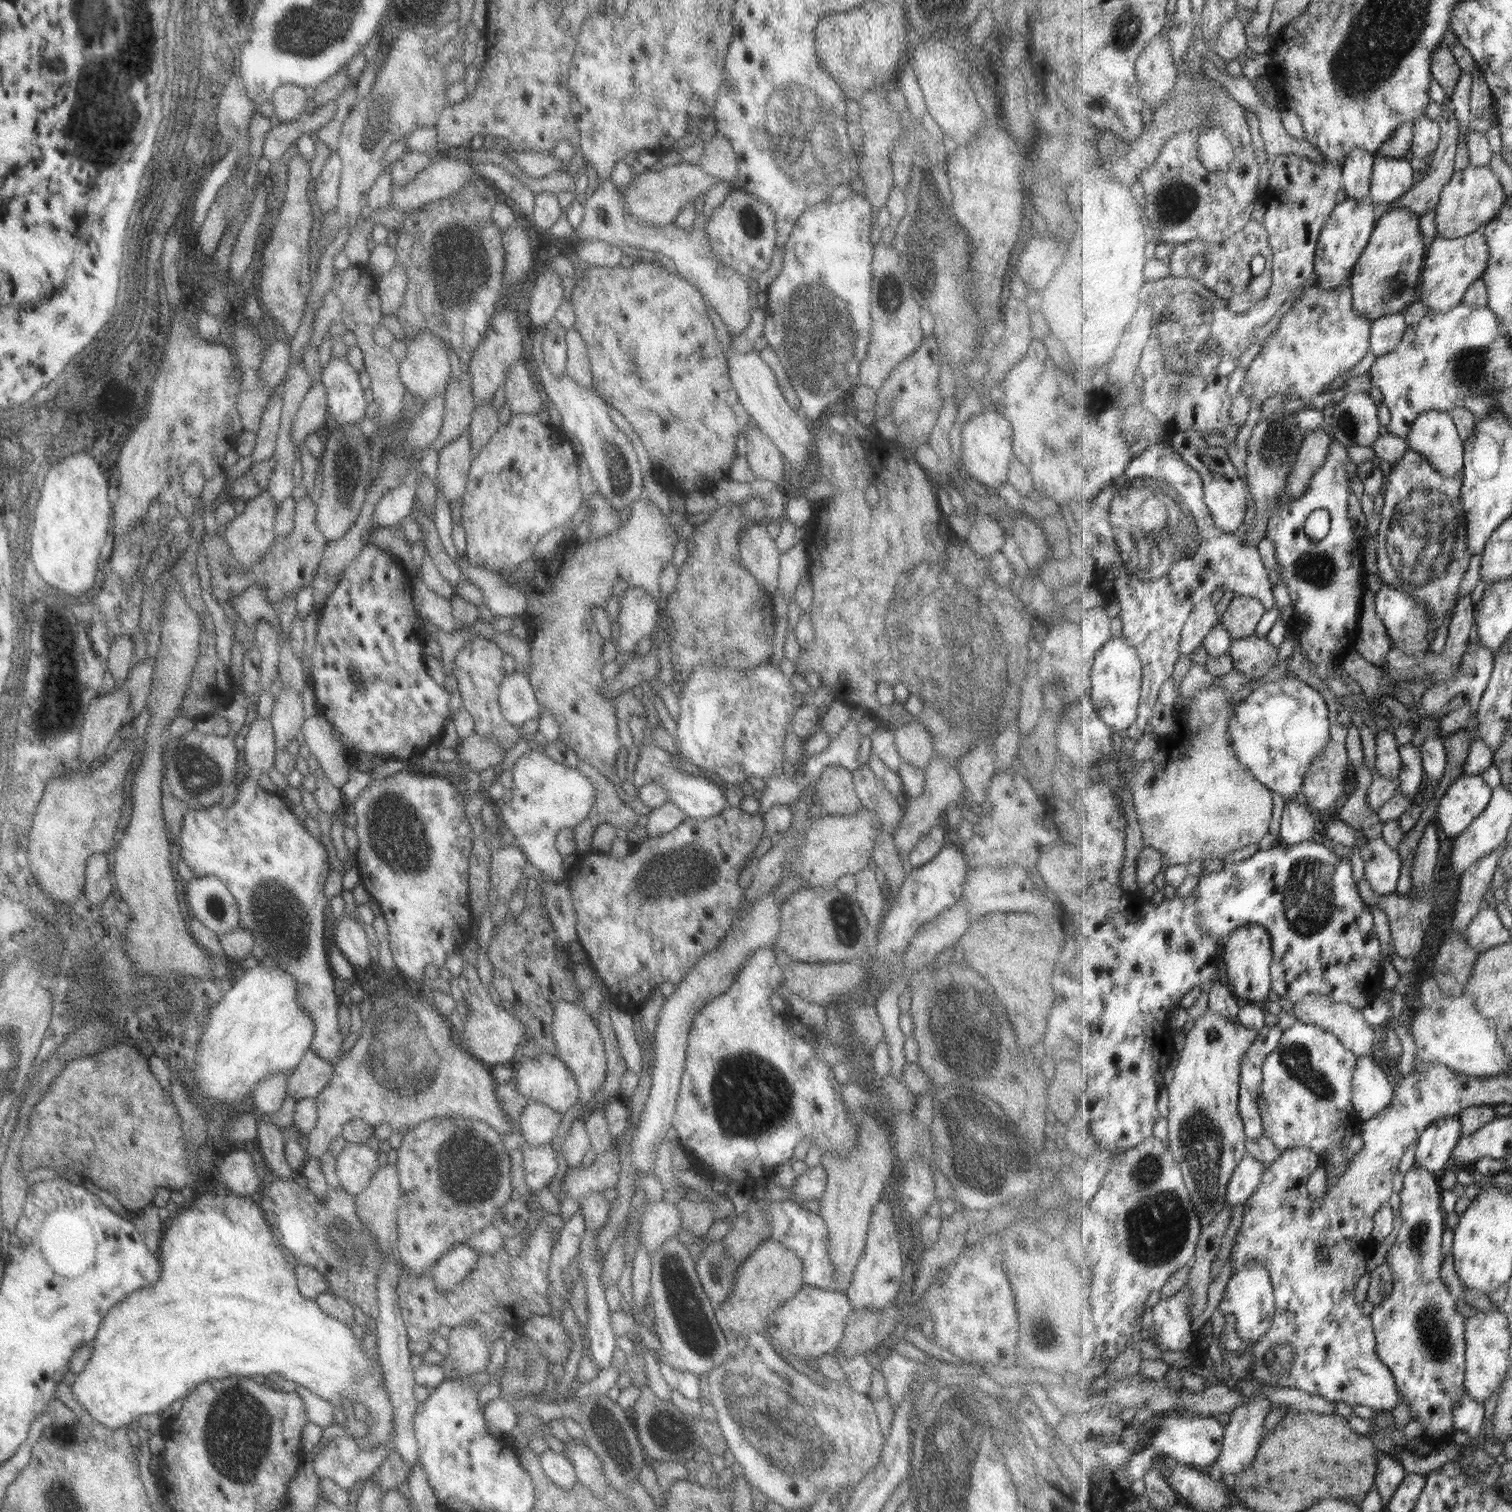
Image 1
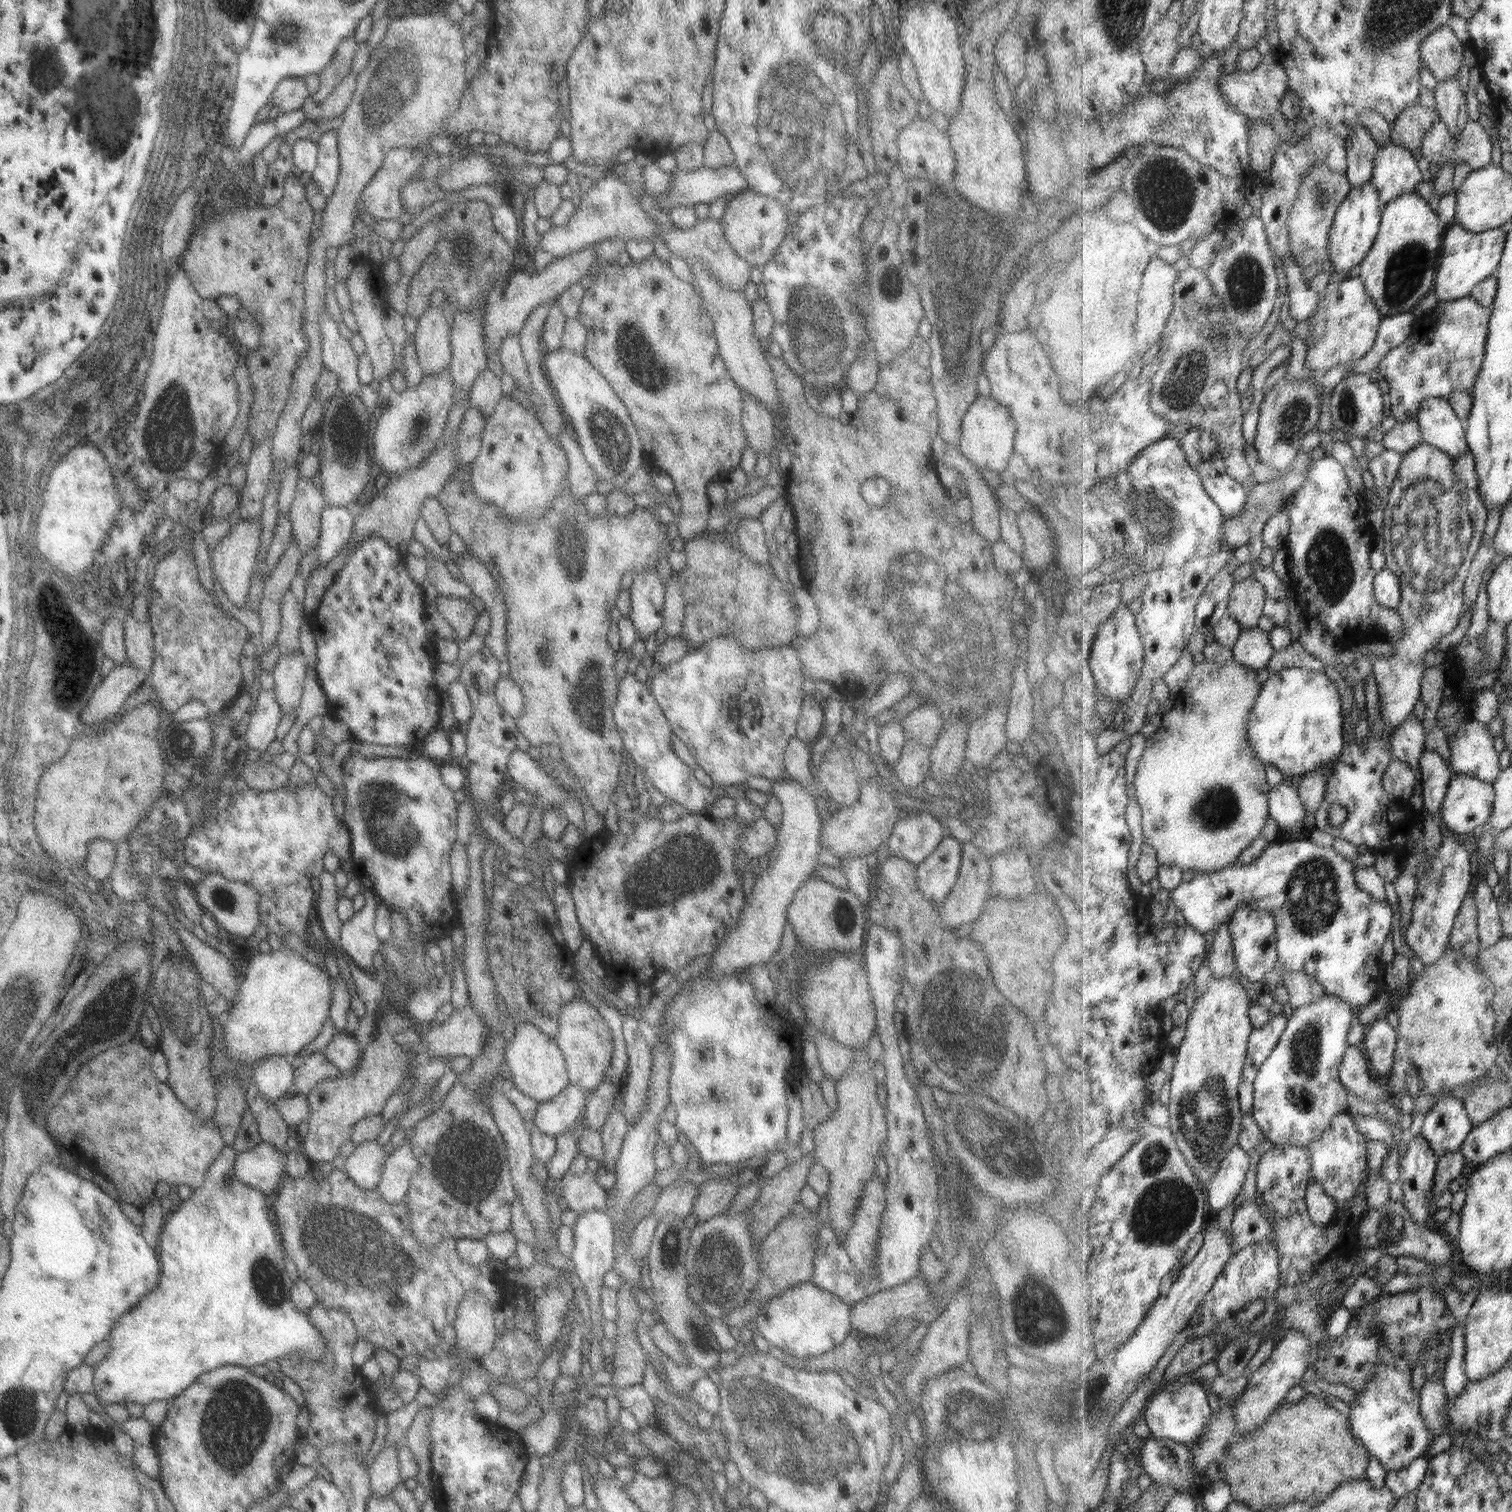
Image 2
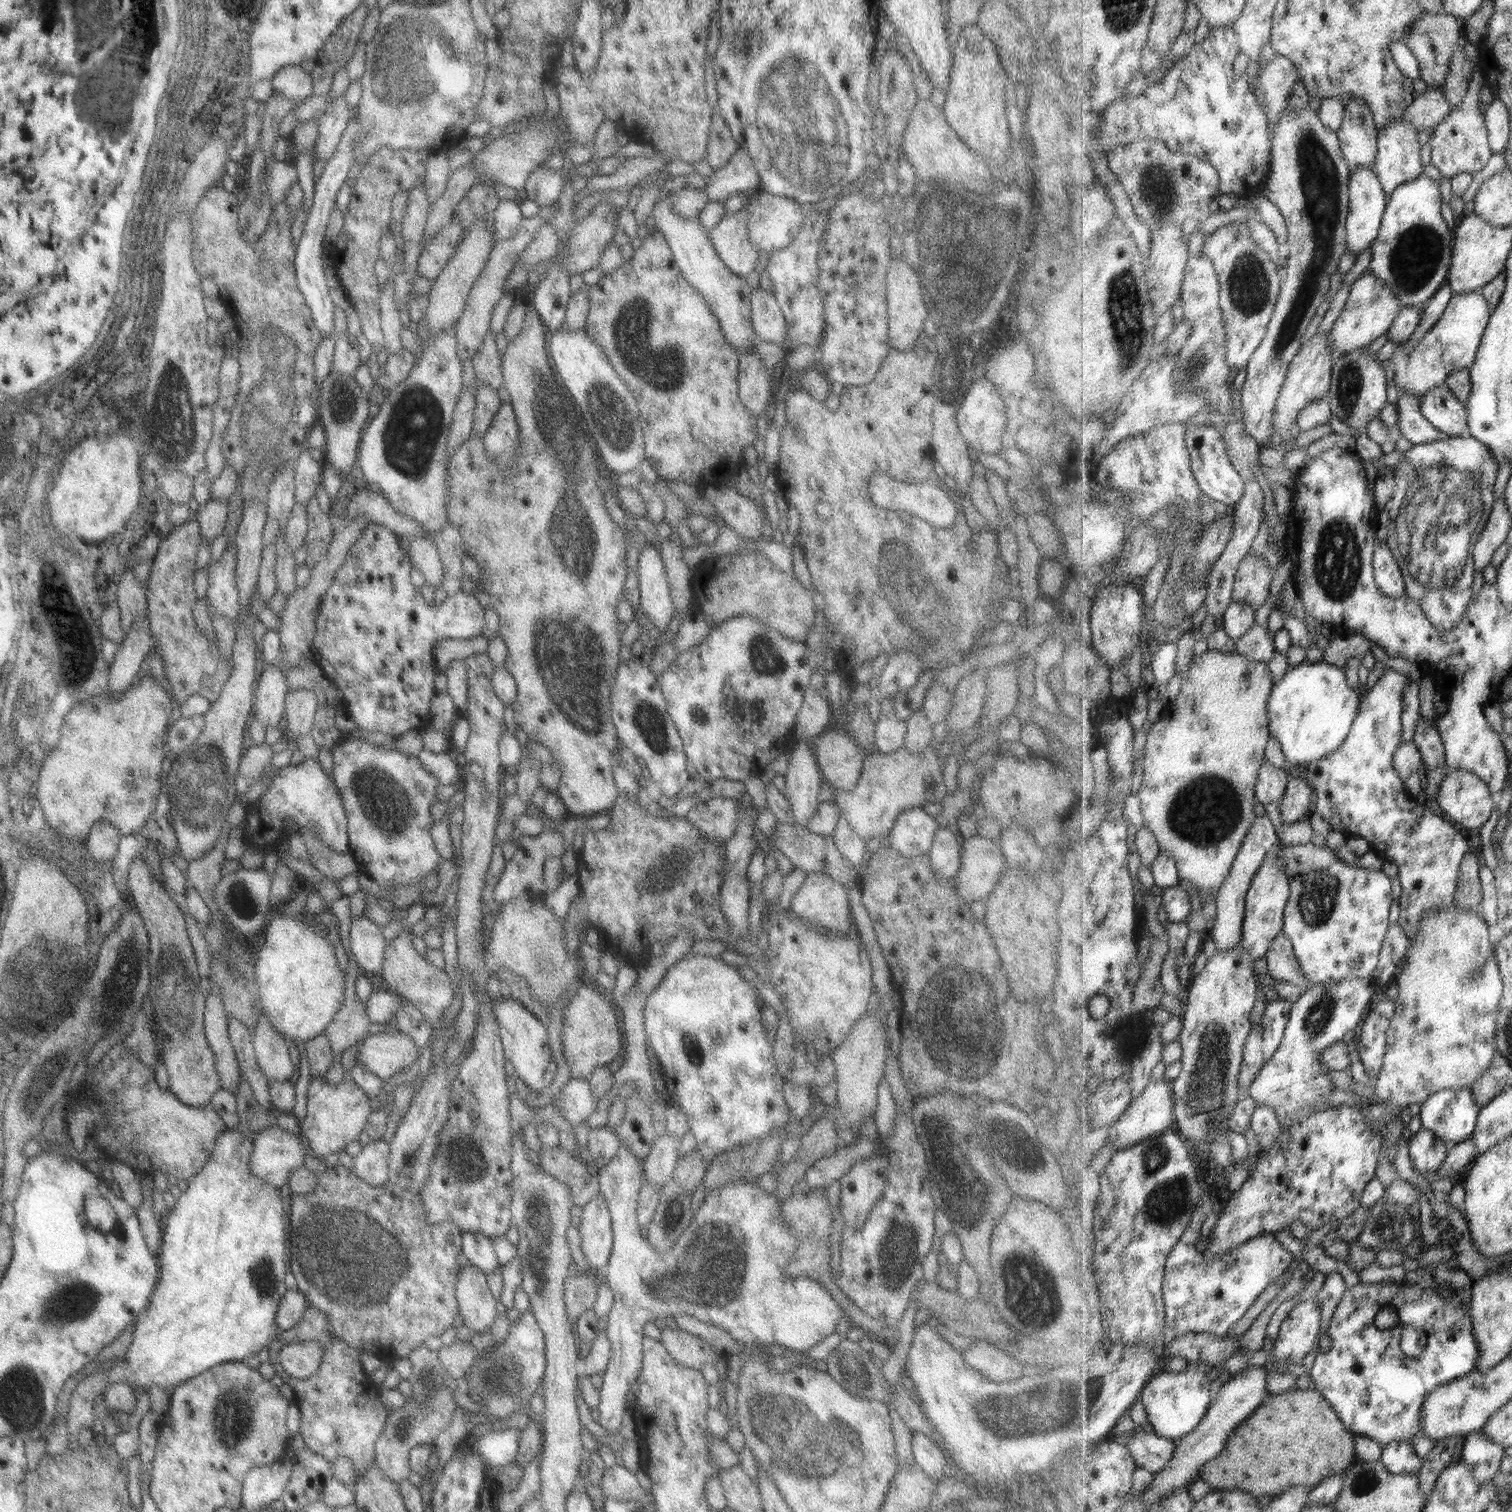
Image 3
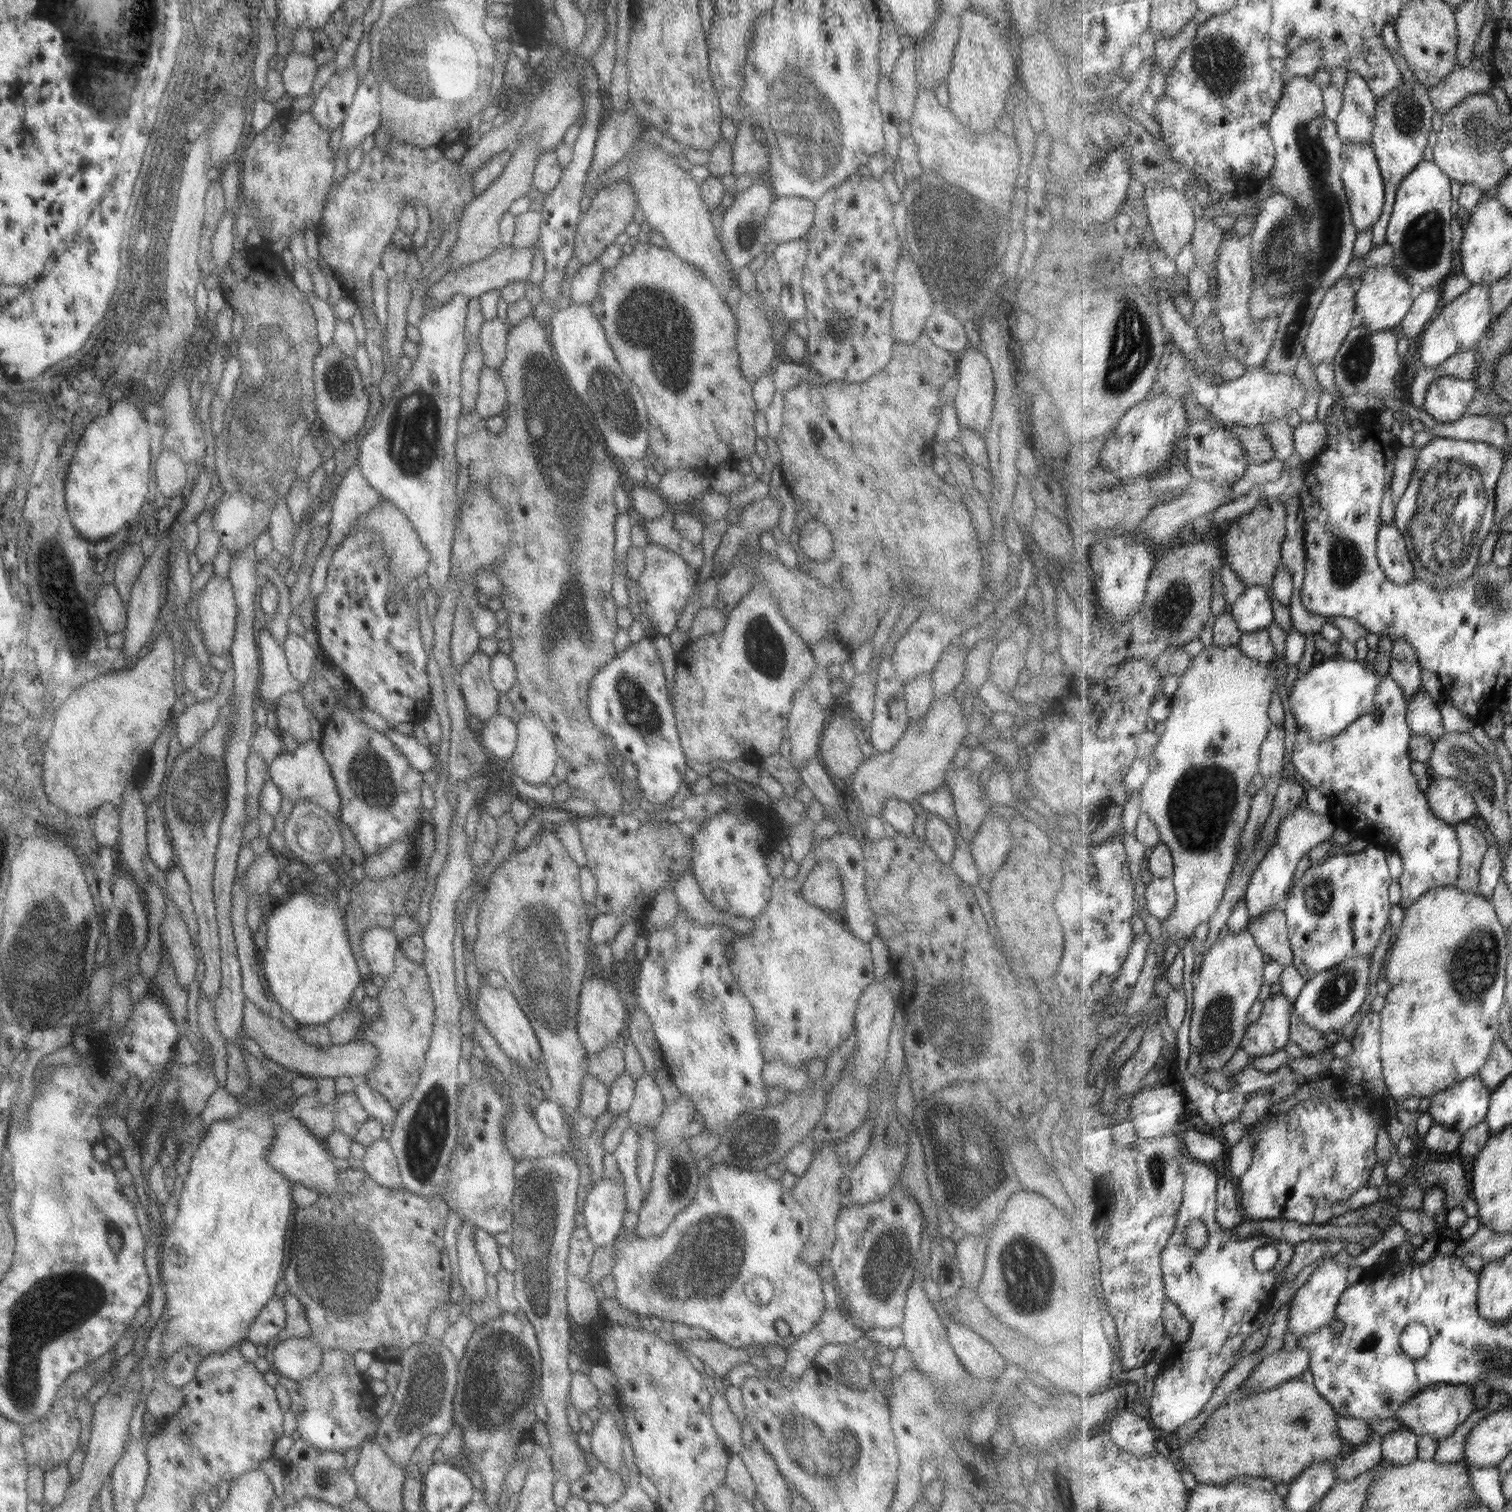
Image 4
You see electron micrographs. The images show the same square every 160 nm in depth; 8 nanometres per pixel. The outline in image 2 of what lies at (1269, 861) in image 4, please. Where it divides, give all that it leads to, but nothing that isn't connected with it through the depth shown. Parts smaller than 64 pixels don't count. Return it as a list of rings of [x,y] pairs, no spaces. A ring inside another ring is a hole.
[[[1240,904],[1240,909],[1234,914],[1230,920],[1230,933],[1233,939],[1233,948],[1236,956],[1236,968],[1245,976],[1245,982],[1253,990],[1257,987],[1265,989],[1262,984],[1263,978],[1267,976],[1267,972],[1271,972],[1273,968],[1278,968],[1278,933],[1276,930],[1275,917],[1270,912],[1259,912],[1248,904]]]

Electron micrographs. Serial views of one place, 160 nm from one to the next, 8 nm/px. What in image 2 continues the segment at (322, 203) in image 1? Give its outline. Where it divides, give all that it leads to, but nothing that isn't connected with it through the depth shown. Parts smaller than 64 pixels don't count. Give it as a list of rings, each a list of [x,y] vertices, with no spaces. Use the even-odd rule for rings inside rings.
[[[330,130],[321,134],[316,146],[316,164],[307,179],[315,183],[317,190],[327,199],[331,197],[339,171],[339,146],[336,143],[335,132]]]

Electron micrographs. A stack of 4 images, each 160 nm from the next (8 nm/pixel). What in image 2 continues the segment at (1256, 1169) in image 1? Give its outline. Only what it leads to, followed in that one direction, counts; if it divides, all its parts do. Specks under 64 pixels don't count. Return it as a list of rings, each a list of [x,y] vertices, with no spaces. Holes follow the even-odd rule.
[[[1239,1144],[1235,1145],[1220,1164],[1215,1179],[1205,1187],[1211,1216],[1234,1204],[1242,1194],[1247,1172],[1251,1168],[1249,1153]]]

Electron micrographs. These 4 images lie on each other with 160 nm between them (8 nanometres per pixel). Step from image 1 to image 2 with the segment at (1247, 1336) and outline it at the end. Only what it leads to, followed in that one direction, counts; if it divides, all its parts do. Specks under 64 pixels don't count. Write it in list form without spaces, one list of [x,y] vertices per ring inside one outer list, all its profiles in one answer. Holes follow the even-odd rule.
[[[1260,1241],[1251,1243],[1237,1252],[1231,1260],[1225,1265],[1223,1274],[1219,1275],[1217,1281],[1207,1294],[1206,1300],[1202,1303],[1202,1315],[1199,1324],[1192,1330],[1193,1339],[1213,1334],[1213,1330],[1235,1317],[1235,1314],[1247,1306],[1253,1300],[1264,1300],[1264,1302],[1271,1302],[1274,1300],[1278,1292],[1279,1282],[1281,1280],[1280,1269],[1280,1254],[1276,1245],[1269,1241]]]

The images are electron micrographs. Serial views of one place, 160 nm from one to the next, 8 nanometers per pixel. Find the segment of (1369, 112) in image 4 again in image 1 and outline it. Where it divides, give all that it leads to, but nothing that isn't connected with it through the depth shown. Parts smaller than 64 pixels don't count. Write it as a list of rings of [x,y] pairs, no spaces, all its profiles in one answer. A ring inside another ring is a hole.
[[[1357,148],[1341,165],[1344,191],[1350,198],[1364,202],[1369,199],[1376,154]]]

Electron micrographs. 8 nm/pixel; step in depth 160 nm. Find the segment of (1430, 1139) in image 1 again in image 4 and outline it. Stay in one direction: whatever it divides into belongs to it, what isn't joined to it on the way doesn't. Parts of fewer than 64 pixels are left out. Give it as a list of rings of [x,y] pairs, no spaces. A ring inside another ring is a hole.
[[[1479,1076],[1456,1083],[1430,1098],[1428,1109],[1433,1124],[1467,1132],[1485,1121],[1493,1091]]]

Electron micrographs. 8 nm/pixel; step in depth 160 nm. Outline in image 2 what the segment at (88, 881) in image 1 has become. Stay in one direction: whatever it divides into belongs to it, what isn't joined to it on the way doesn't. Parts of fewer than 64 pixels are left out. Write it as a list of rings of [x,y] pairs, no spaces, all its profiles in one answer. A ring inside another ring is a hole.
[[[98,838],[87,843],[82,868],[89,879],[94,882],[108,880],[113,863],[114,843],[99,840]]]

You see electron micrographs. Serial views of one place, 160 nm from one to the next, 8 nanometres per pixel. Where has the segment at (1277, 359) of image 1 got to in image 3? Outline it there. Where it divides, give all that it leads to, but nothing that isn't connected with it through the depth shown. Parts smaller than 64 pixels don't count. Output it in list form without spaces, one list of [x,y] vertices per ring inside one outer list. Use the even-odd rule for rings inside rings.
[[[1367,269],[1350,286],[1344,308],[1330,332],[1330,350],[1337,356],[1341,356],[1373,344],[1377,338],[1388,334],[1401,310],[1403,310],[1401,301],[1396,298],[1392,290]]]

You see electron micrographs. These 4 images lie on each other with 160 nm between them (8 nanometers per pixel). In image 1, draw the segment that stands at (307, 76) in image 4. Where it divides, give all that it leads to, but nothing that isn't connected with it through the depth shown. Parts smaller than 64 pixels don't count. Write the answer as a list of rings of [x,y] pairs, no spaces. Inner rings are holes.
[[[280,85],[271,94],[270,102],[273,106],[273,116],[279,123],[287,123],[303,114],[305,102],[310,95],[294,85]]]

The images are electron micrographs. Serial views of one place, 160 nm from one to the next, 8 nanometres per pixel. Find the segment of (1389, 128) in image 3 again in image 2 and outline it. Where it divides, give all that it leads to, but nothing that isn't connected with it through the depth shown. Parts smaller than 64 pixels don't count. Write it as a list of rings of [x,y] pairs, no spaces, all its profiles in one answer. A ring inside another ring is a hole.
[[[1392,142],[1377,152],[1371,182],[1377,187],[1385,206],[1398,196],[1414,192],[1415,186],[1423,182],[1423,171],[1417,166],[1417,158],[1409,149]]]

